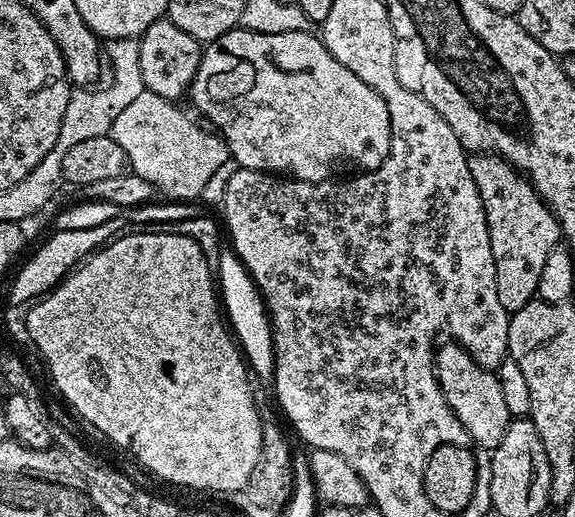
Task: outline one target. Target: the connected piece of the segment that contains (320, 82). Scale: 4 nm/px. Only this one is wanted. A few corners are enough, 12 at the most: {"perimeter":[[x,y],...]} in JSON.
{"perimeter":[[235,28],[192,95],[243,170],[324,182],[390,107],[314,32]]}

